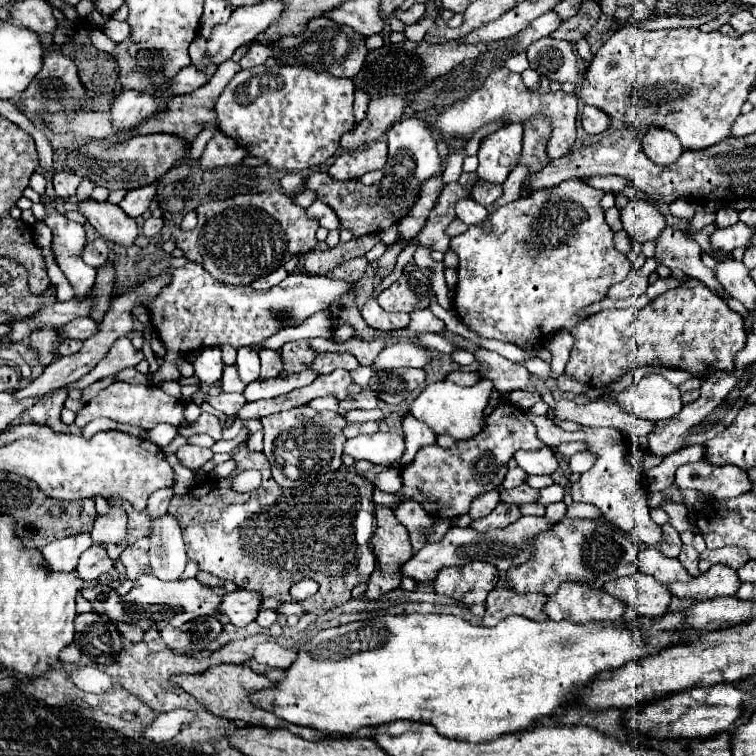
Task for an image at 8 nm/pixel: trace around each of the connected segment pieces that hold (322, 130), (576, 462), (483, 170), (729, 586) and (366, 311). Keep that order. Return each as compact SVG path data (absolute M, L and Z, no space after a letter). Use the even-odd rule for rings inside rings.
M254 66L252 70L238 72L222 96L216 100L216 114L220 130L248 148L252 156L262 158L272 168L300 172L318 166L332 158L340 146L340 138L356 128L354 120L354 82L336 78L332 74L314 72L304 66Z
M578 452L576 456L570 458L570 468L572 468L572 472L588 472L594 466L594 460L596 458L592 458L592 454Z
M506 126L480 142L478 178L488 182L504 182L518 164L522 150L522 126Z
M712 566L706 574L700 574L690 584L674 584L674 594L682 594L696 600L710 600L718 596L734 596L740 588L738 574L728 566Z
M372 298L362 308L362 318L368 322L370 328L380 330L380 332L390 332L390 330L406 328L410 324L410 314L402 314L402 312L392 314L392 312L386 312Z

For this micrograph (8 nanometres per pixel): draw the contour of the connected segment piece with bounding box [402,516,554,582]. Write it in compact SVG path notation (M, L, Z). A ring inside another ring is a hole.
M522 516L518 522L498 528L498 530L488 530L488 532L476 532L472 528L450 528L446 536L440 542L430 542L426 544L412 560L408 560L402 566L402 574L414 578L416 582L432 582L442 568L448 566L466 566L468 562L488 562L496 566L500 572L508 572L512 566L524 564L528 556L532 556L532 538L536 534L542 534L544 530L550 530L554 524L548 518L534 518L534 516Z

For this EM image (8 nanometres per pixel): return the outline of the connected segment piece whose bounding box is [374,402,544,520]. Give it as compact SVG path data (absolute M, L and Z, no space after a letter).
M510 402L498 404L498 408L488 414L486 428L470 438L456 442L452 448L440 448L440 446L424 446L418 450L416 458L400 470L402 478L402 490L400 494L388 494L382 490L374 490L374 502L378 506L396 508L396 502L404 502L404 498L412 498L414 502L420 502L428 516L432 518L458 518L462 514L468 514L470 504L476 496L500 488L506 464L514 456L516 450L540 450L544 444L536 436L536 428L532 422L522 414L522 410Z

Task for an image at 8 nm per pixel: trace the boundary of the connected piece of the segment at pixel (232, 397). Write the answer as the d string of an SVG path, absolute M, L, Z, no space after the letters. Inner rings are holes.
M198 392L198 394L194 394L194 400L196 400L196 398L202 398L202 400L208 402L212 408L222 410L222 412L228 414L228 416L236 416L238 410L246 404L244 394L226 394L226 392L222 392L222 394L218 394L218 396L206 396L204 392Z

